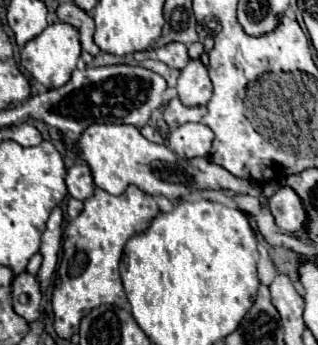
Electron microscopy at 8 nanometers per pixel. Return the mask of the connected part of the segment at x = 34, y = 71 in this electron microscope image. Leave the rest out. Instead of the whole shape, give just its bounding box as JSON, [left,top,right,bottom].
[20,23,80,87]

